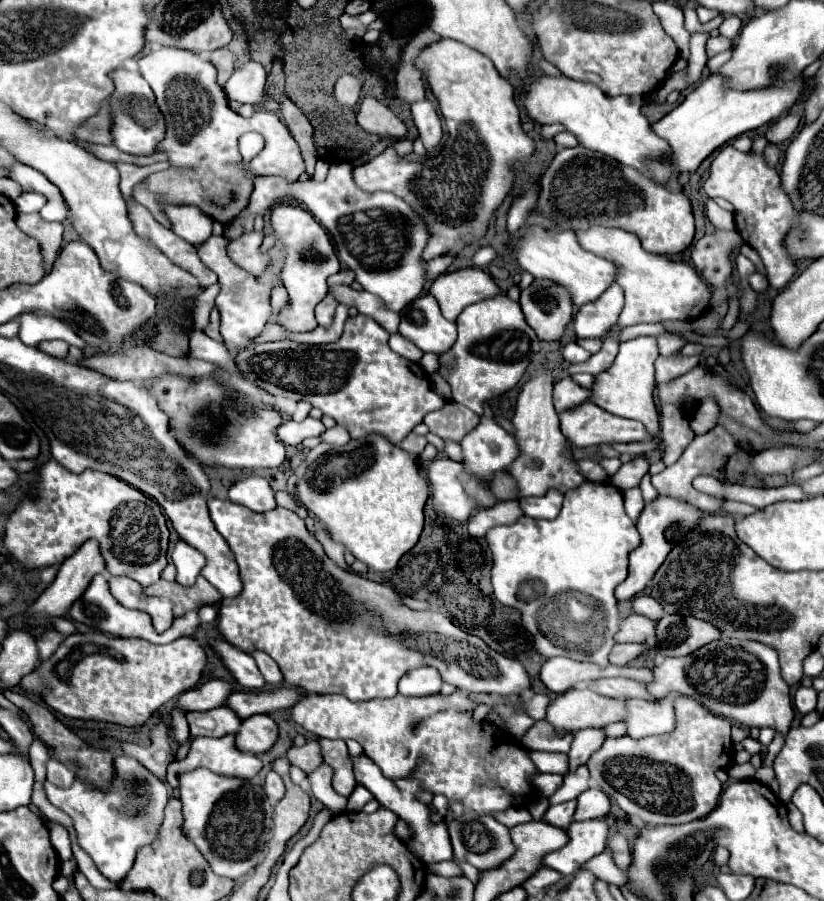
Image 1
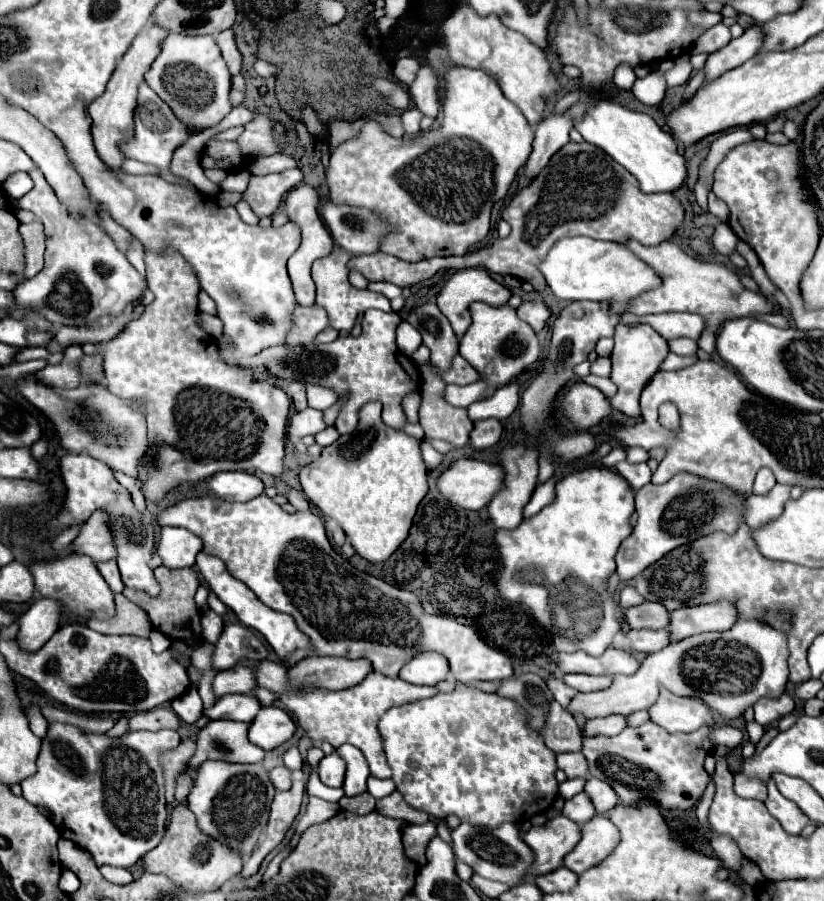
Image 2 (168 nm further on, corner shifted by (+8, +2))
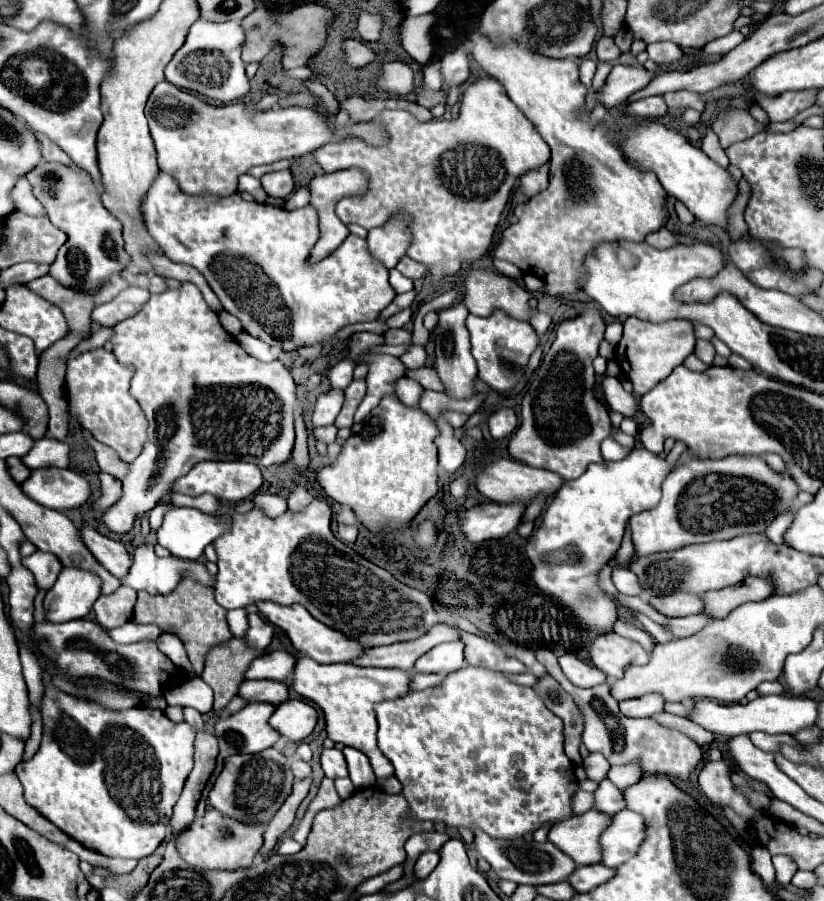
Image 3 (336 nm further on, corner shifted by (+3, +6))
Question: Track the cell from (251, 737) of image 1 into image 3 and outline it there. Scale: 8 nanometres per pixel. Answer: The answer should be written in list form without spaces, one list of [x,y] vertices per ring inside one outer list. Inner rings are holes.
[[[287,700],[275,708],[269,724],[291,742],[301,742],[315,728],[317,710],[303,700]]]

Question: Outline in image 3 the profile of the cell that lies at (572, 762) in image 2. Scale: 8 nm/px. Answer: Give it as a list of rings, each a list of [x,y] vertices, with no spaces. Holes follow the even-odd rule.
[[[589,754],[583,758],[583,768],[585,768],[585,774],[587,778],[595,780],[595,782],[601,782],[605,776],[607,776],[607,770],[611,768],[609,762],[603,758],[603,754]]]

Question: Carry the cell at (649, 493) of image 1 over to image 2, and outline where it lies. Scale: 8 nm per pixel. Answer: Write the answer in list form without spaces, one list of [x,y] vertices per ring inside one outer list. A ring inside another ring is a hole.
[[[620,462],[620,464],[616,466],[616,470],[632,482],[634,490],[638,490],[638,488],[650,484],[650,480],[652,480],[652,470],[648,468],[648,464],[630,464],[630,462]]]

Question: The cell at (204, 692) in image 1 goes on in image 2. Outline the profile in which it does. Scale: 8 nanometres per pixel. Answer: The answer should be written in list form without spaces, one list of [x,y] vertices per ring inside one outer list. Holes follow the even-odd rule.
[[[234,666],[230,670],[222,670],[214,678],[214,694],[220,698],[222,694],[248,694],[258,686],[256,670],[250,666]]]

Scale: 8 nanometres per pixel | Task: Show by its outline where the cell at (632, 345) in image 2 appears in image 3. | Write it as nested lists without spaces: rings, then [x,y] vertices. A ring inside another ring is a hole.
[[[627,318],[623,322],[623,338],[615,346],[615,358],[625,376],[633,384],[633,394],[647,394],[657,382],[667,378],[675,366],[679,366],[695,348],[695,336],[689,320],[671,322],[643,322],[639,318]],[[629,352],[629,362],[627,362]],[[629,366],[629,368],[627,368]]]

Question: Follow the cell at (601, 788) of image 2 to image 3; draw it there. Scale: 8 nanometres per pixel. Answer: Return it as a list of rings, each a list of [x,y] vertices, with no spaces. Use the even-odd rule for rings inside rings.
[[[635,764],[629,766],[613,766],[607,774],[607,780],[611,780],[619,790],[627,790],[635,782],[641,780],[641,770]]]

